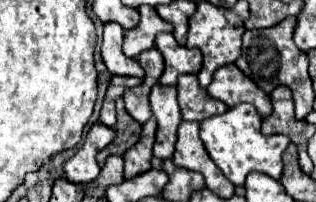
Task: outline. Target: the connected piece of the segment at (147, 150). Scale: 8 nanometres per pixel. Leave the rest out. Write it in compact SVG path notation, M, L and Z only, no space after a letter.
M151 118L143 124L141 138L135 146L131 146L123 160L125 160L125 178L135 178L151 168L151 158L153 158L153 144L155 144L155 132L157 132L157 120Z

